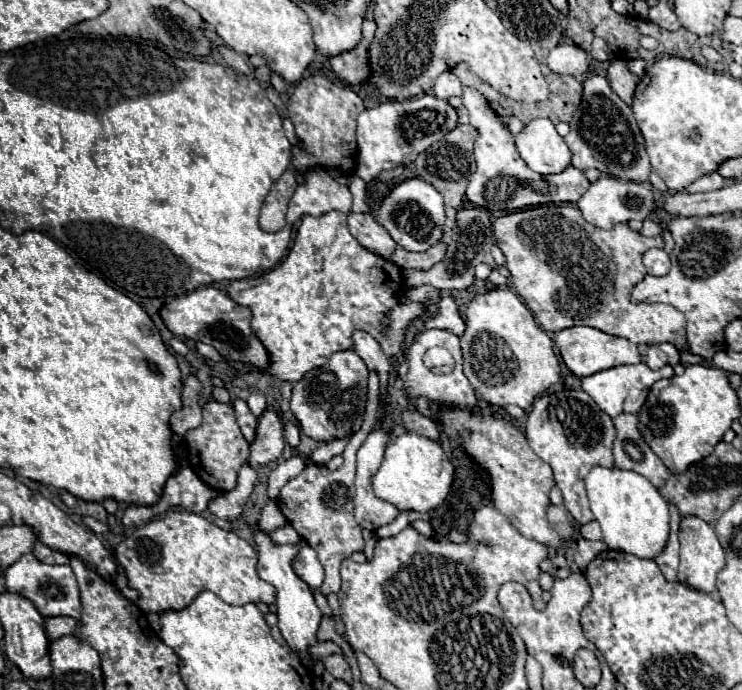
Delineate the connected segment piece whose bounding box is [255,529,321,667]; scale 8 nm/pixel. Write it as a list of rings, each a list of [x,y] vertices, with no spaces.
[[[261,529],[255,531],[255,547],[257,547],[257,557],[259,557],[259,561],[257,561],[257,575],[277,589],[279,629],[281,629],[285,641],[303,659],[303,663],[307,663],[311,667],[313,659],[307,657],[307,647],[317,643],[317,629],[319,629],[319,621],[321,621],[321,611],[315,605],[313,591],[309,589],[309,585],[293,569],[293,561],[295,561],[297,553],[299,553],[299,547],[297,545],[277,545],[269,537],[269,533],[265,533]]]

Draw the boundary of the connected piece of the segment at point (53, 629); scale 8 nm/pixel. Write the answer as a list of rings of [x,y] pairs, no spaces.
[[[47,617],[45,619],[45,633],[49,641],[55,641],[63,635],[73,635],[77,621],[73,617]]]

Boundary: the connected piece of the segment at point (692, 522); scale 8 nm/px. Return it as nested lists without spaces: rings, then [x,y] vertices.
[[[683,517],[681,519],[681,527],[679,527],[679,543],[681,543],[681,551],[679,551],[679,581],[705,591],[705,593],[713,593],[715,591],[715,579],[717,573],[723,569],[725,565],[725,553],[719,545],[719,539],[715,535],[715,531],[711,529],[709,523],[705,523],[699,517]]]

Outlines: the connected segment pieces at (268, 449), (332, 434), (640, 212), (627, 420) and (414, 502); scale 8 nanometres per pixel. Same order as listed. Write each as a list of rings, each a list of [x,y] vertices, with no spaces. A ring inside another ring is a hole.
[[[267,409],[259,417],[259,427],[255,441],[251,443],[251,455],[249,463],[251,465],[267,465],[273,463],[281,457],[285,449],[285,427],[279,419],[279,415],[273,409]]]
[[[349,349],[333,353],[327,365],[305,373],[301,381],[293,385],[291,411],[301,427],[301,431],[313,441],[335,441],[349,437],[353,433],[355,419],[363,413],[367,401],[367,377],[369,369],[363,365],[361,357]]]
[[[603,175],[595,183],[589,185],[589,189],[577,201],[577,207],[587,223],[601,227],[601,229],[611,229],[613,225],[627,223],[631,219],[637,219],[637,221],[647,219],[647,215],[653,211],[653,191],[643,183],[621,181],[617,177]]]
[[[621,413],[613,421],[617,427],[617,439],[613,443],[615,467],[635,471],[649,479],[655,487],[661,487],[671,477],[671,473],[639,435],[637,415]]]
[[[403,433],[401,437],[393,439],[387,445],[383,465],[373,477],[373,491],[379,499],[393,503],[399,511],[409,511],[409,509],[431,511],[437,509],[447,499],[453,479],[455,479],[455,465],[447,455],[443,461],[443,449],[439,443],[415,433]]]

